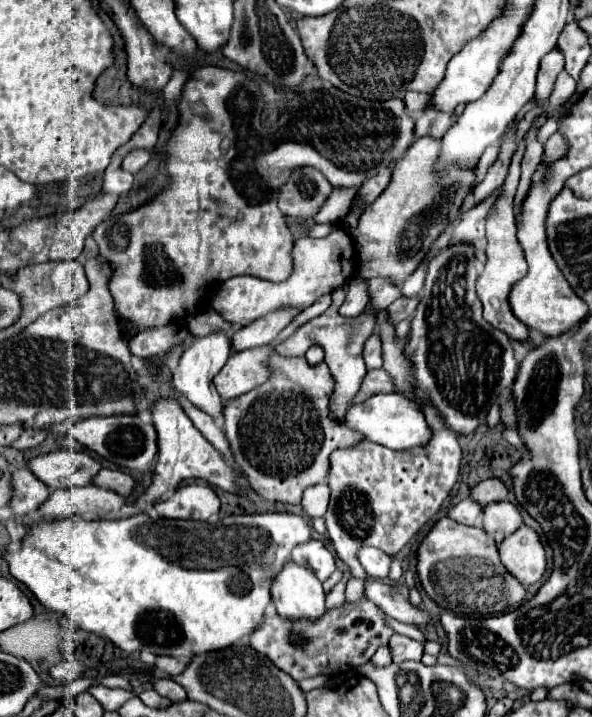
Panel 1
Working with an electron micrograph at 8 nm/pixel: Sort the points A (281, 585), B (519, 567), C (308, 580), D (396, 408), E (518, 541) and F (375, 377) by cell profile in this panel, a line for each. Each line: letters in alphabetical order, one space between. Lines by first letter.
A C
B E
D
F

